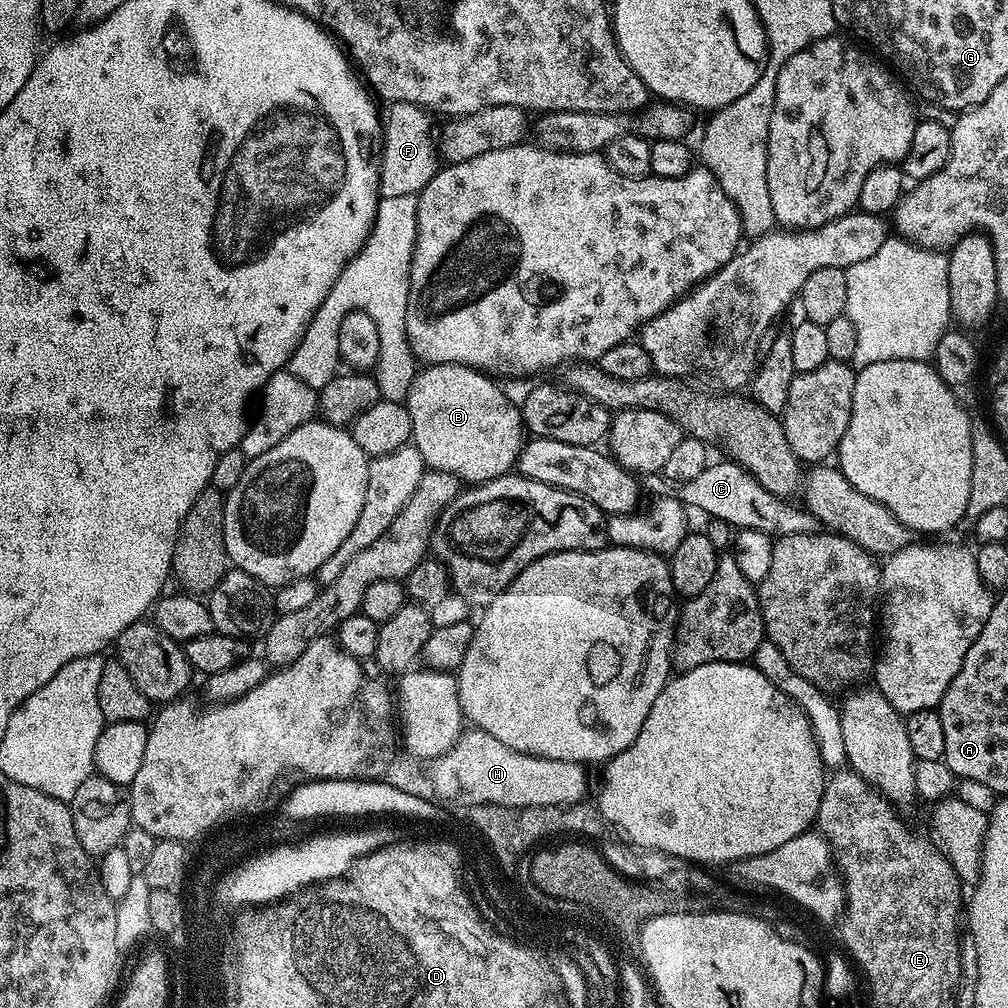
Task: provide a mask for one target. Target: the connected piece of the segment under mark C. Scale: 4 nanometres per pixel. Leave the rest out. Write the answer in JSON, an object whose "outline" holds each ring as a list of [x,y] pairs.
{"outline":[[[729,460],[711,461],[696,478],[685,481],[679,488],[679,501],[694,507],[711,519],[725,521],[735,529],[754,529],[773,537],[794,534],[817,535],[822,528],[820,520],[802,506],[794,506],[785,497],[776,496],[740,464]]]}

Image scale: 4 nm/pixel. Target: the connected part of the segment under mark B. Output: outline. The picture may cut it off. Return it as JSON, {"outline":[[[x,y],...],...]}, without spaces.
{"outline":[[[429,364],[421,367],[417,371],[414,382],[410,386],[408,391],[408,398],[406,401],[406,407],[410,418],[412,419],[412,438],[411,443],[418,450],[418,454],[422,454],[425,465],[429,469],[438,472],[448,472],[457,480],[463,482],[468,486],[475,486],[478,484],[484,484],[487,480],[497,480],[499,476],[509,475],[513,471],[514,465],[520,459],[520,450],[526,443],[526,429],[524,421],[522,419],[522,412],[519,407],[516,408],[512,405],[512,400],[495,384],[491,375],[485,374],[477,369],[468,368],[464,364]]]}

